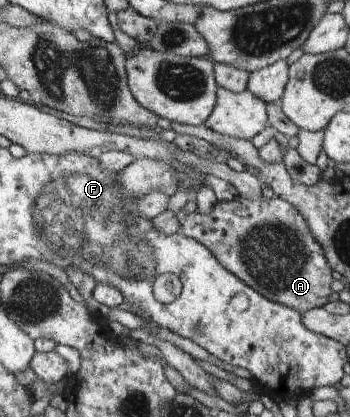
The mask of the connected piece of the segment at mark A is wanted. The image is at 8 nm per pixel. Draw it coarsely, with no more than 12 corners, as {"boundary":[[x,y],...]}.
{"boundary":[[271,194],[180,209],[178,233],[301,313],[333,269],[306,219]]}

